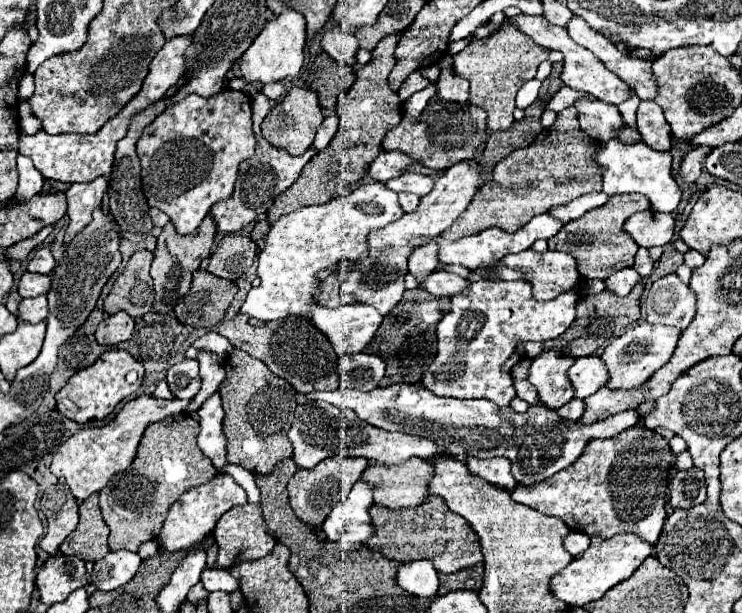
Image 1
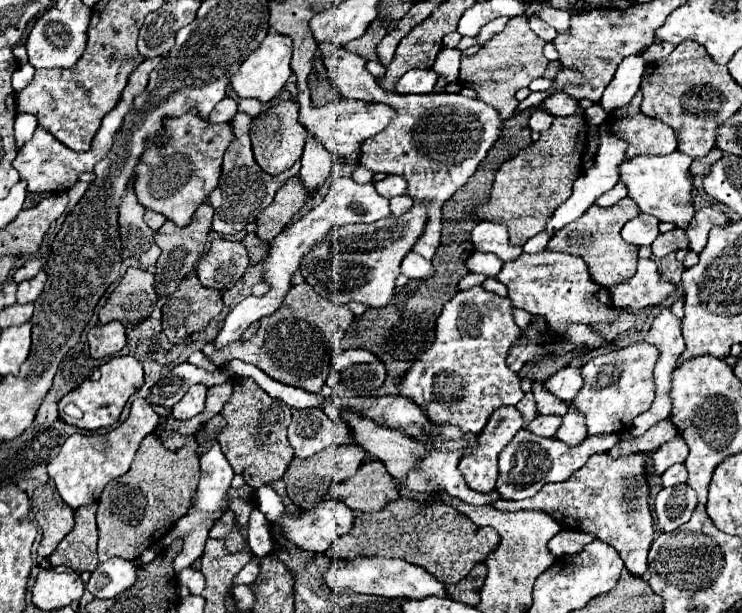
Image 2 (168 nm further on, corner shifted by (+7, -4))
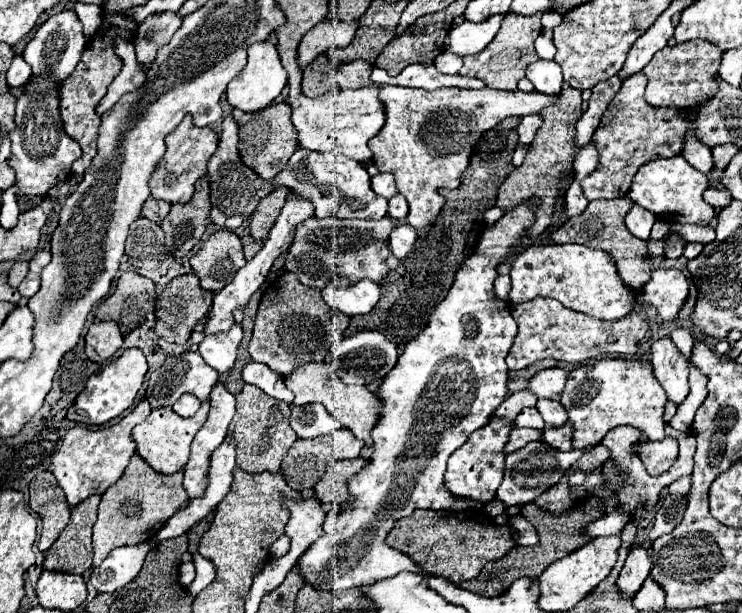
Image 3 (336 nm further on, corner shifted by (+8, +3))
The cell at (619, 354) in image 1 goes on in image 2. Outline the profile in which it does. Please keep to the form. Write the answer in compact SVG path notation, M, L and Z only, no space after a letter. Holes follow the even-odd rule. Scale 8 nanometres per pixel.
M638 341L628 347L614 349L606 355L594 357L582 367L584 387L580 389L580 395L576 395L572 405L586 415L588 435L624 433L622 427L630 429L632 419L644 413L652 405L654 391L656 391L652 371L658 357L660 357L660 351L656 347L652 347L646 341Z

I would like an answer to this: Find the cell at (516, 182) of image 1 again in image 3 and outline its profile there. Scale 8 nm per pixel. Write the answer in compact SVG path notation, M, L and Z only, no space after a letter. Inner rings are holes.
M563 82L557 102L539 110L539 116L543 122L535 134L535 144L529 148L523 164L517 170L513 170L499 188L497 206L503 208L505 212L515 208L515 204L521 204L523 200L529 200L531 196L541 198L537 220L531 226L531 232L527 232L529 236L539 236L551 224L551 212L555 210L555 198L559 196L559 180L563 172L567 172L567 168L571 168L573 164L571 152L573 152L573 142L575 142L575 124L583 114L581 104L583 104L581 90L575 90L567 82Z

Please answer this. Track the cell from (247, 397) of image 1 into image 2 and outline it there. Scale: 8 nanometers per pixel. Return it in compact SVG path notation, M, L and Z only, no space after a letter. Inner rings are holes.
M234 377L232 383L234 391L220 411L226 425L218 431L218 441L234 473L240 473L250 487L258 489L282 477L294 457L286 437L292 409L280 399L264 393L264 389L260 389L252 377Z

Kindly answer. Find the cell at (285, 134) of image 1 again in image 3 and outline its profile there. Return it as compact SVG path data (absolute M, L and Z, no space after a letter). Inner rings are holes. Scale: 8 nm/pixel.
M281 102L281 104L271 104L263 112L251 114L249 122L239 128L239 144L237 144L239 156L243 164L247 164L253 172L257 172L257 176L261 176L263 180L275 178L285 168L287 160L299 146L295 128L289 118L291 118L291 106L287 102Z

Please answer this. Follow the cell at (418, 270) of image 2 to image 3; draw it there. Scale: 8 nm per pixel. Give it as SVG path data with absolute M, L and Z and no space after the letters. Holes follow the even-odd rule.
M399 224L391 236L389 236L389 250L397 256L397 258L405 258L411 250L413 244L417 240L417 232L415 228L411 228L409 224Z

